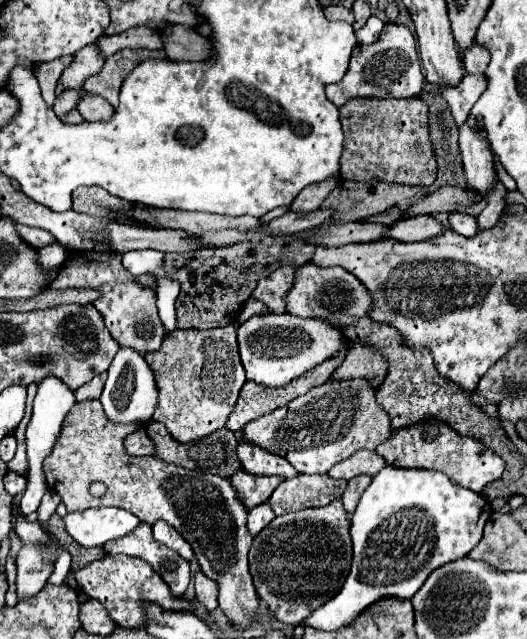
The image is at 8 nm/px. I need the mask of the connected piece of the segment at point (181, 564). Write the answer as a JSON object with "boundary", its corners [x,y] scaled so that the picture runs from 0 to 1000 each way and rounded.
{"boundary":[[[268,817],[264,826],[249,829],[233,842],[207,845],[203,851],[195,851],[195,861],[203,867],[237,867],[283,879],[287,889],[321,914],[332,933],[351,930],[359,917],[359,908],[362,908],[359,879],[347,876],[332,861],[302,851],[287,839],[287,820],[279,817]]]}

